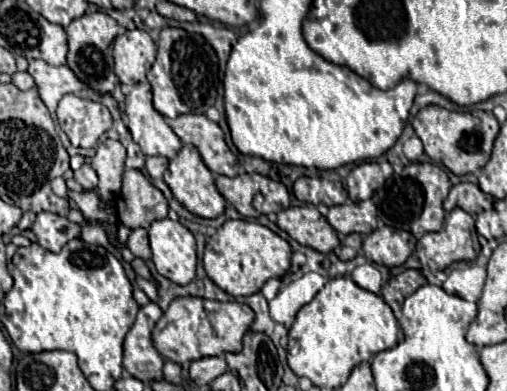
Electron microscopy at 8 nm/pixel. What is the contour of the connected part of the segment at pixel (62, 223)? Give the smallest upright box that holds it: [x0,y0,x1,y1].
[32,212,80,252]

